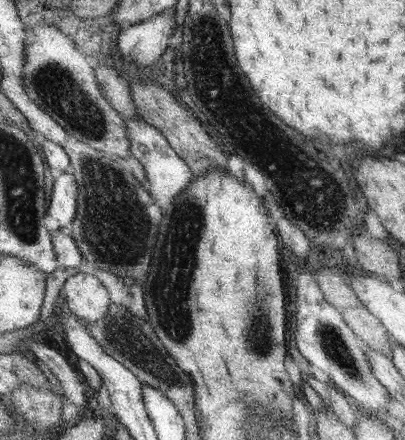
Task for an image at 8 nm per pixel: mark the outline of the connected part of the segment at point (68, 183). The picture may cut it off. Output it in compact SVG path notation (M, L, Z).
M62 171L54 173L54 177L47 214L58 222L60 229L68 231L78 214L80 188L73 174Z

